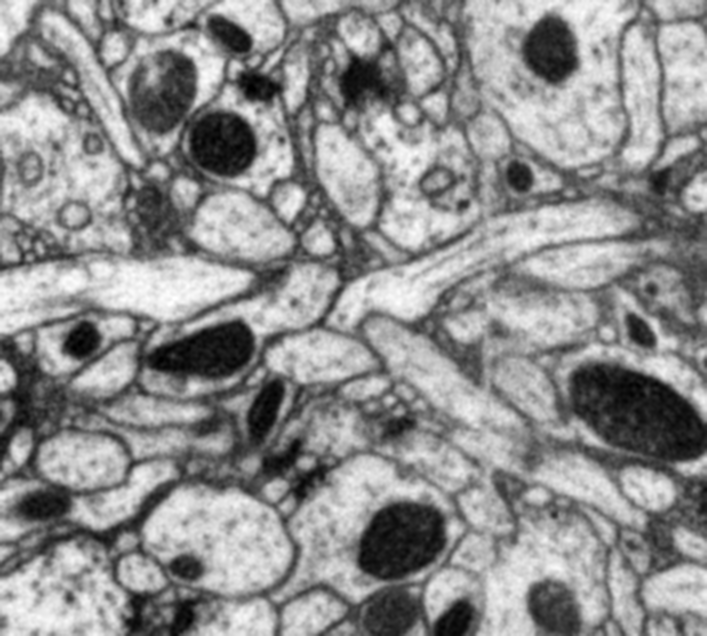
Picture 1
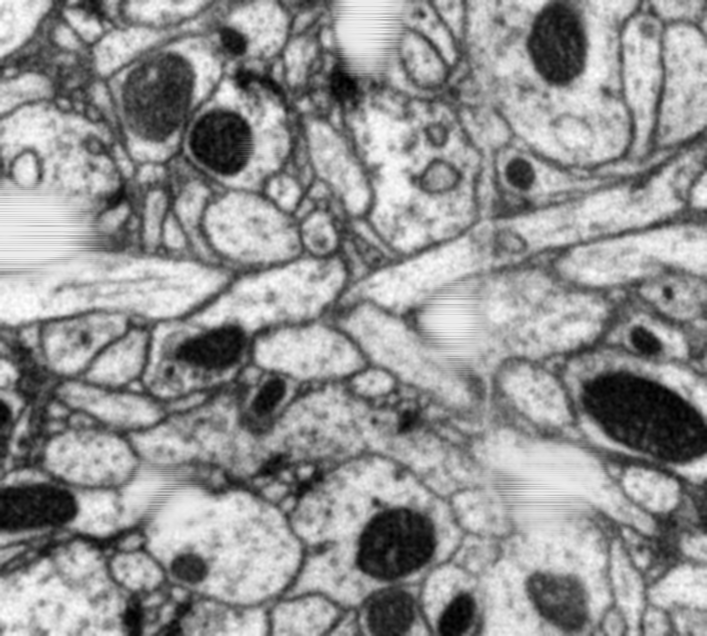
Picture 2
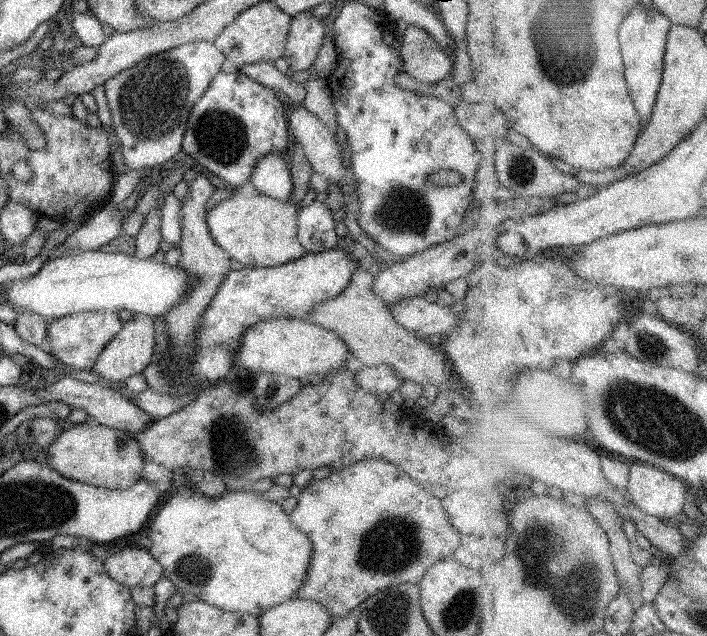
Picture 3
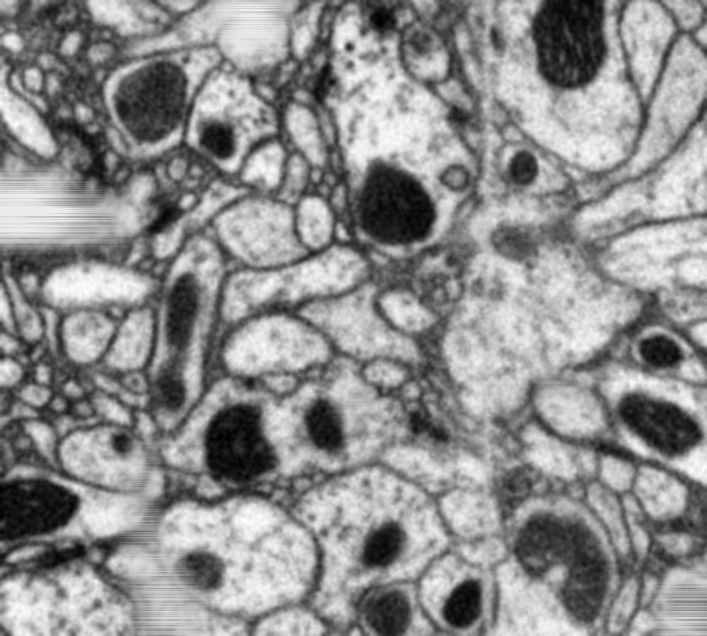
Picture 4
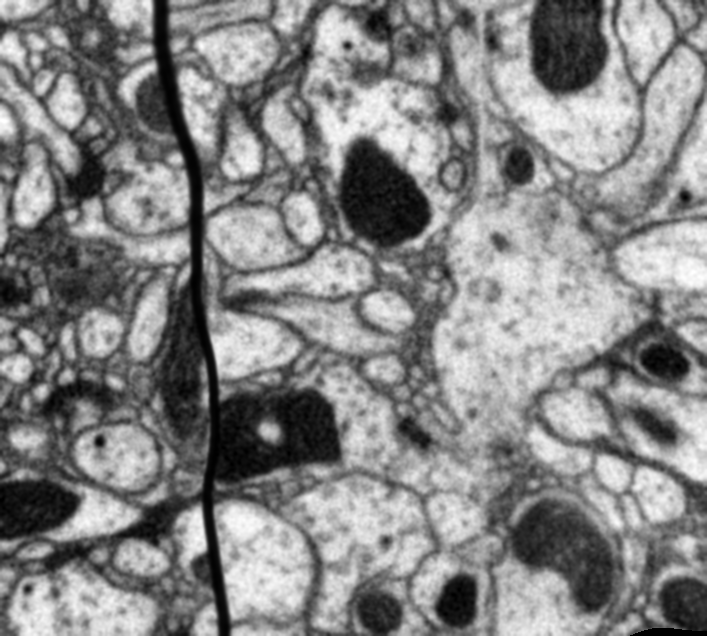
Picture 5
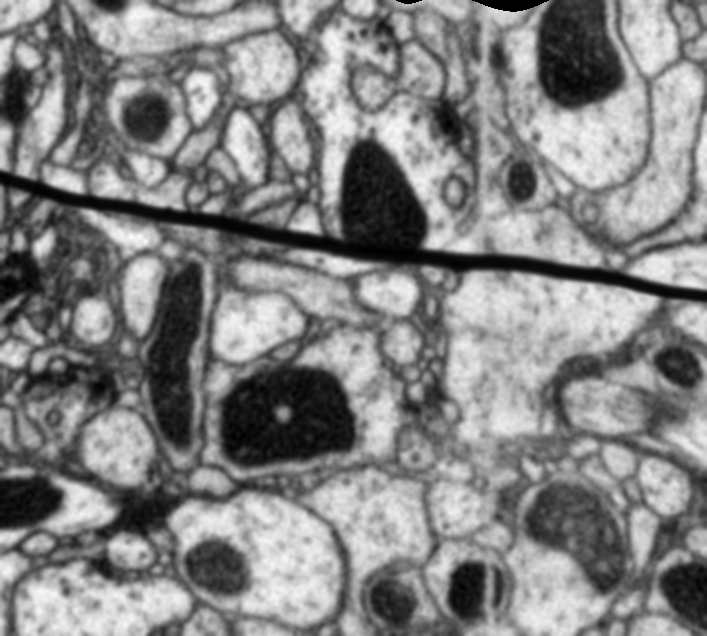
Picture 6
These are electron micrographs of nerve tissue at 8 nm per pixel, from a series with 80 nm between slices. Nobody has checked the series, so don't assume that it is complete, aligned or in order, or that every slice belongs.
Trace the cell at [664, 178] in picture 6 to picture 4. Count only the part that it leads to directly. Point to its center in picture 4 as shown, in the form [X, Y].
[689, 76]

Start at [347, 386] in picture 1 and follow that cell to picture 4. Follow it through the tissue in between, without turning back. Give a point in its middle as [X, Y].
[389, 375]

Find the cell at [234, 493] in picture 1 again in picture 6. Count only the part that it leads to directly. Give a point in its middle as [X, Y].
[255, 554]

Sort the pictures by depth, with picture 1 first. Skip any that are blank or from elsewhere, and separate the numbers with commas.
1, 2, 3, 4, 5, 6

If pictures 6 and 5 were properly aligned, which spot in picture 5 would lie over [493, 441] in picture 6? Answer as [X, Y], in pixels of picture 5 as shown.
[485, 454]

